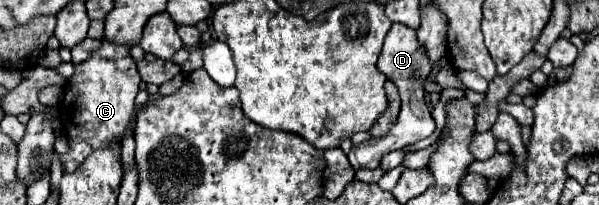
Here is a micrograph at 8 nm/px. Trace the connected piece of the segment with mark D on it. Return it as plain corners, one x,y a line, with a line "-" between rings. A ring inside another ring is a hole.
393,24
391,26
391,30
387,32
385,42
383,42
383,50
379,54
377,68
391,82
395,82
395,86
399,88
399,96
401,96
405,108
401,108
397,124
389,130
389,134
381,136
379,140
369,140
365,144
359,144
359,146
351,148
349,162
351,162
351,166
355,170
359,170
359,168
377,168
381,156
385,156
387,152
393,152
393,150
399,150
399,148
403,148
407,144
419,142
419,140
431,136
433,130
435,130
435,122
433,122
431,112
427,108
425,90
423,90
423,84
425,84
427,76
433,72
433,64
431,64
431,60
427,60
427,52
423,52
423,46
419,44
417,34
415,34
413,28
407,28
405,24
-
361,148
365,148
365,150
361,150
-
367,150
371,150
371,154
367,154

